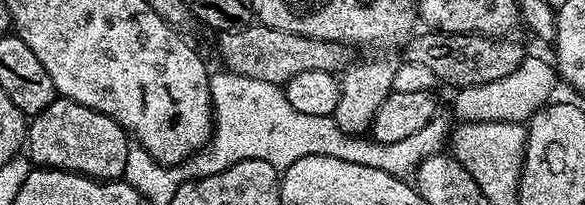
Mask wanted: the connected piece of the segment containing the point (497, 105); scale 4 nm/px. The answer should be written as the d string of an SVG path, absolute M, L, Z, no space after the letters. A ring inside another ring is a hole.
M528 54L519 67L496 82L485 83L459 89L455 93L453 115L463 122L510 121L525 123L553 99L553 92L558 87L557 69L549 59L542 59Z

